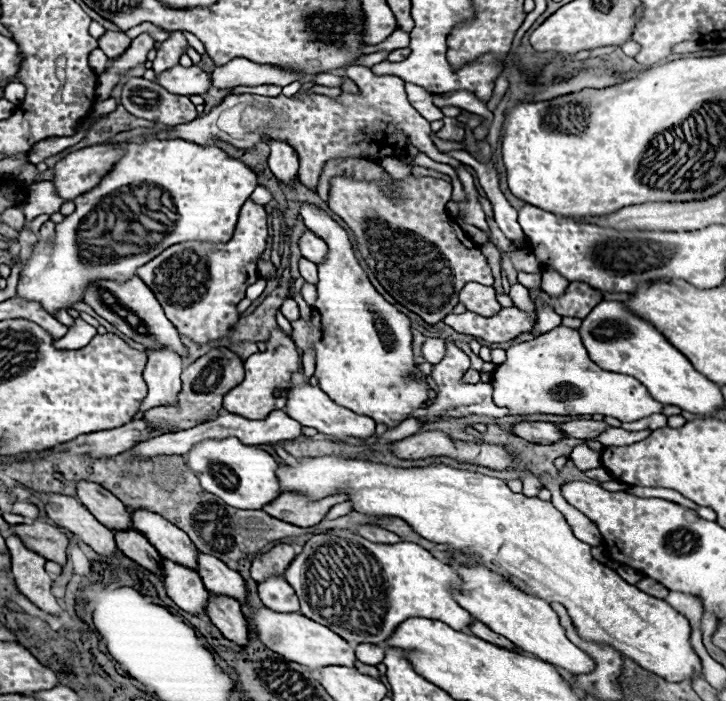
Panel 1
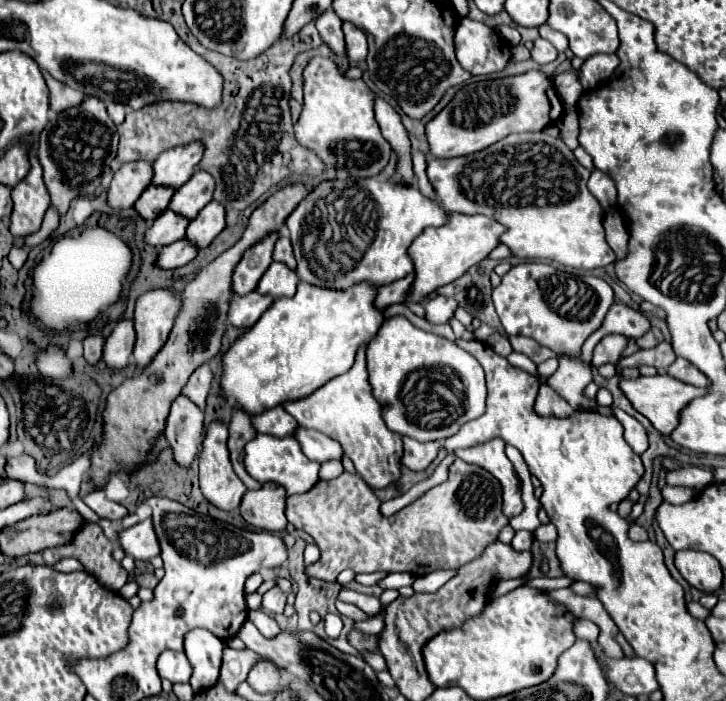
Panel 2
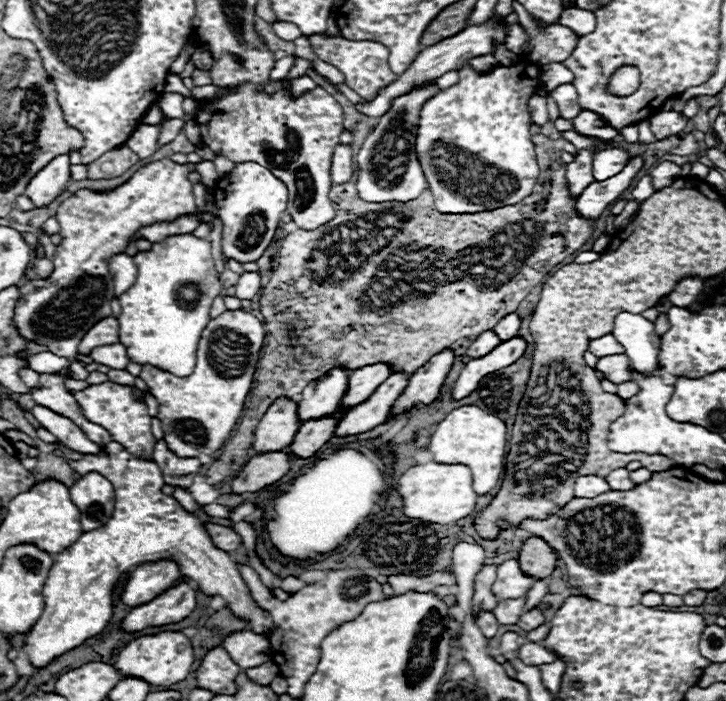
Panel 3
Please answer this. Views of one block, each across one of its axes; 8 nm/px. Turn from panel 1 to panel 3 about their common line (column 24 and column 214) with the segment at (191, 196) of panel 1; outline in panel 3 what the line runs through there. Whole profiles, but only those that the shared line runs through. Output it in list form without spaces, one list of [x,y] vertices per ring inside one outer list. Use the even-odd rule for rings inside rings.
[[[174,234],[162,242],[152,244],[152,250],[138,252],[134,256],[134,262],[138,266],[136,284],[120,296],[120,306],[122,306],[122,312],[118,316],[120,344],[126,346],[128,358],[132,362],[138,364],[152,362],[152,366],[160,366],[170,374],[192,374],[196,366],[196,350],[198,350],[200,334],[204,326],[210,322],[210,314],[208,314],[210,306],[222,290],[222,282],[214,266],[210,242],[196,238],[192,234]]]

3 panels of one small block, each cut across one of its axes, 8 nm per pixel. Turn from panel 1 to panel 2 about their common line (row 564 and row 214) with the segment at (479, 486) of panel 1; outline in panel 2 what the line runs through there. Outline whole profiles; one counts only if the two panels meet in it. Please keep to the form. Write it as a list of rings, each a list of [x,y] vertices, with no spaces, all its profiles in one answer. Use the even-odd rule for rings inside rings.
[[[544,132],[510,134],[504,140],[488,146],[486,150],[474,152],[470,156],[428,160],[426,172],[436,190],[440,204],[448,212],[452,210],[460,214],[486,214],[498,220],[500,224],[506,224],[508,232],[502,234],[500,240],[514,252],[516,258],[556,260],[564,266],[584,268],[584,270],[608,266],[616,260],[614,250],[606,242],[606,234],[602,226],[604,210],[586,186],[590,178],[590,170],[578,164],[572,150],[560,138],[552,138]]]

